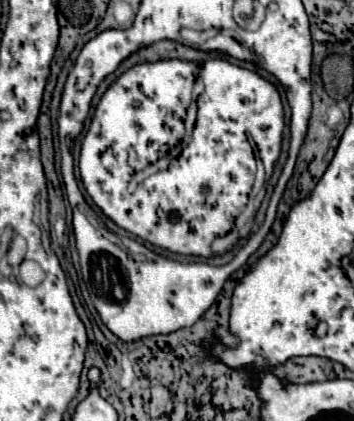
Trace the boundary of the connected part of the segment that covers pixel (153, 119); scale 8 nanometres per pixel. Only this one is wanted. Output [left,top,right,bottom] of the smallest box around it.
[79,59,283,257]

